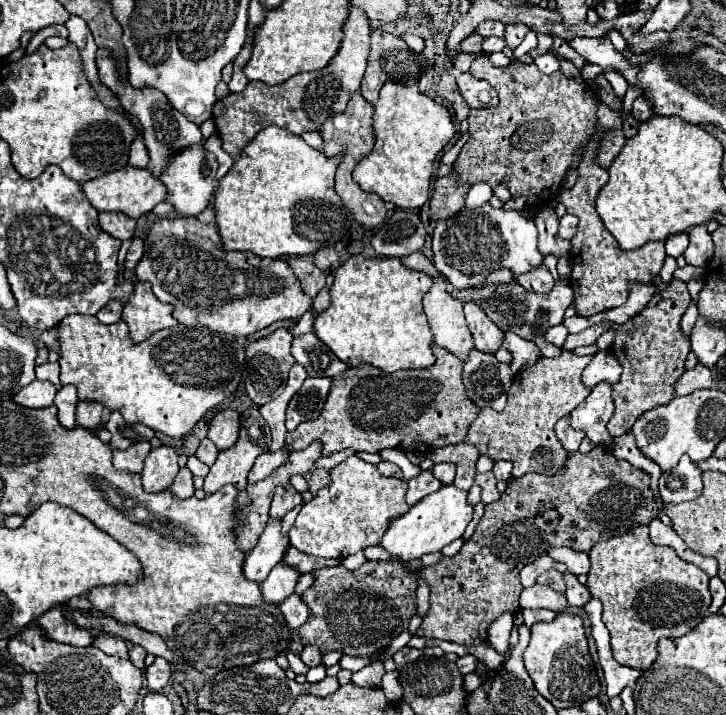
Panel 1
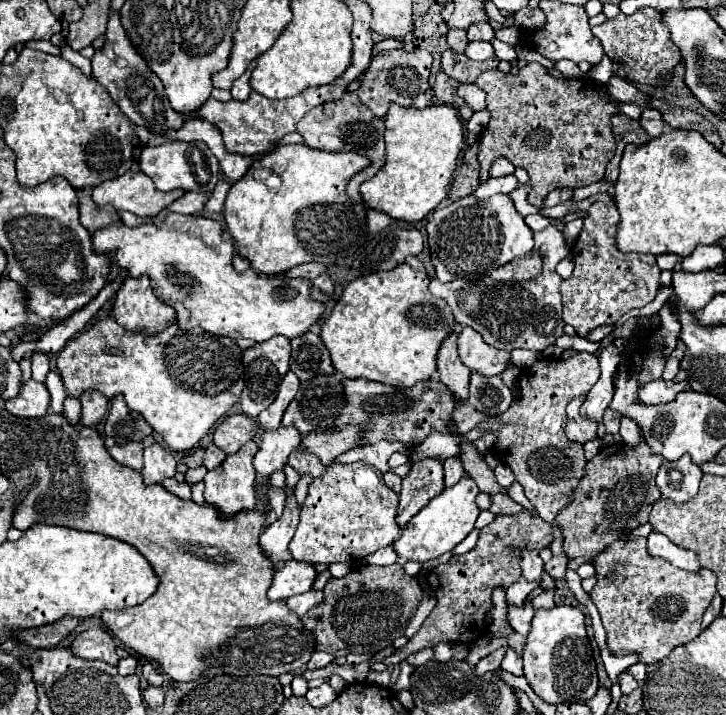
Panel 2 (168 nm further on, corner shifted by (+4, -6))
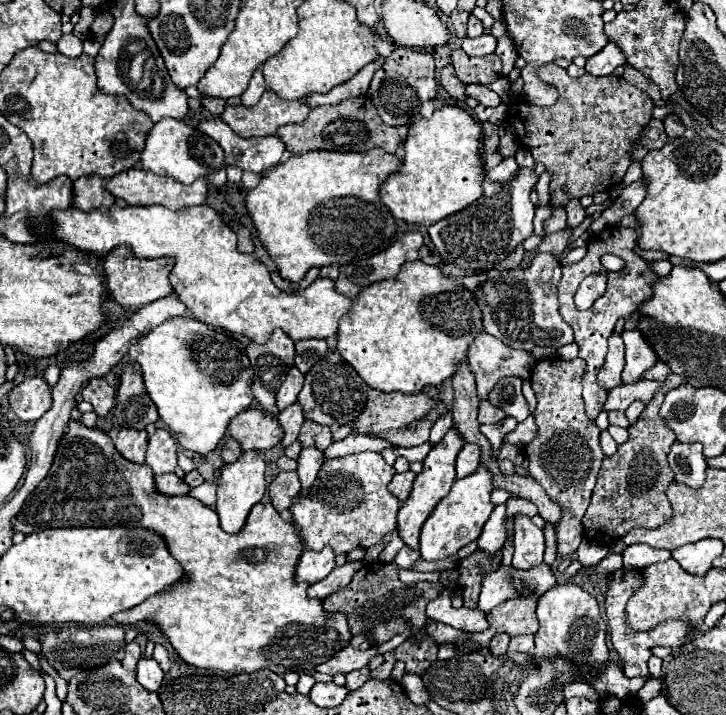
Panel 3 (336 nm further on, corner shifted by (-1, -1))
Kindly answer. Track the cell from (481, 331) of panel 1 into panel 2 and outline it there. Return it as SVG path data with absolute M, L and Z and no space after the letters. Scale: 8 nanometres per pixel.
M465 326L459 334L459 360L467 364L471 372L481 376L495 376L507 368L511 354L491 348L475 330Z

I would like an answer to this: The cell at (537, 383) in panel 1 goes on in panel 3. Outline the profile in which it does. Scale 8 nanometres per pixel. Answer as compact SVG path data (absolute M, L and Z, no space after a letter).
M560 357L538 361L532 369L530 383L538 397L538 407L534 411L538 433L536 437L522 447L524 457L528 459L530 477L544 487L548 497L560 505L562 517L560 523L554 523L558 557L572 557L584 539L582 515L590 503L592 489L596 485L596 475L600 471L600 463L604 453L598 445L600 429L598 425L586 417L582 403L582 375L584 361L580 357L566 361Z

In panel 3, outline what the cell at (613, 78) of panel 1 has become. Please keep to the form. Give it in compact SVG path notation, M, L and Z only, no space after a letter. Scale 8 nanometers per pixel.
M608 43L602 51L598 51L586 61L586 71L592 75L608 75L618 65L626 65L624 53L614 43Z

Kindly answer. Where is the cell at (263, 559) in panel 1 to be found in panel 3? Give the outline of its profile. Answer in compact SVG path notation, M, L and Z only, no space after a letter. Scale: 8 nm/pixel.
M312 447L302 449L302 453L298 457L298 469L296 469L296 473L300 477L300 485L302 485L302 489L300 489L302 497L308 495L318 471L320 471L320 467L322 467L322 451L316 451Z

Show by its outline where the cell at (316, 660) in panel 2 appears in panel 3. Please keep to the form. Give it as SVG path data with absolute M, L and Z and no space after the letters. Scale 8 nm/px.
M402 633L402 635L396 635L392 641L386 641L382 645L372 645L370 649L366 651L360 651L360 649L354 649L354 647L344 647L342 651L338 651L332 659L328 659L326 663L320 663L320 667L316 667L316 671L320 673L328 673L328 675L336 675L336 673L350 673L354 669L362 669L366 667L376 655L384 655L386 651L392 651L396 649L402 641L408 639L410 633Z

